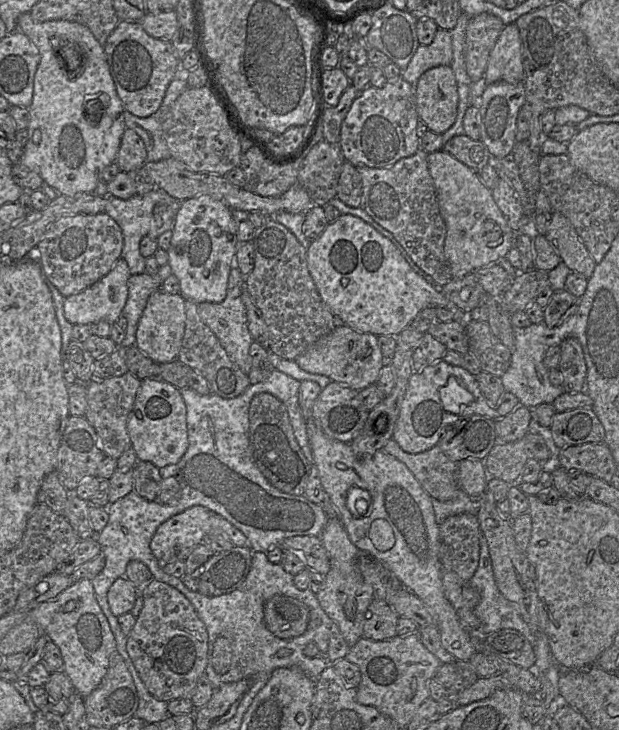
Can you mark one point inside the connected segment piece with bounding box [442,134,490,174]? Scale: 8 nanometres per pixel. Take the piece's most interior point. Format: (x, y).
(474, 154)

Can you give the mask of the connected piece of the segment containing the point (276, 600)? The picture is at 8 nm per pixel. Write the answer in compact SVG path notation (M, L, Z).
M275 595L265 603L264 622L275 636L281 639L295 638L306 631L309 610L296 598Z

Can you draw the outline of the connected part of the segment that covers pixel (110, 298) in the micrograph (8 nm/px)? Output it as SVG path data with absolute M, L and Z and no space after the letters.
M120 257L107 275L82 292L65 298L63 311L72 325L99 321L115 324L128 298L130 271Z

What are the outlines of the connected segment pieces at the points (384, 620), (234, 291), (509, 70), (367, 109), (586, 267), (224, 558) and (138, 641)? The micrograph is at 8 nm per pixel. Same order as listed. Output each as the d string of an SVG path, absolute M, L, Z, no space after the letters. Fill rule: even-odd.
M374 598L367 609L363 624L363 637L382 641L397 636L398 619L399 616L388 603Z
M233 267L229 273L225 299L220 303L202 302L197 305L198 314L202 322L217 337L229 358L243 373L248 374L251 369L251 356L249 354L249 349L253 339L247 327L245 307L241 298L244 287L244 279L245 277L241 274L240 270L237 267Z
M515 23L504 26L489 54L483 77L487 85L499 81L524 85L522 41Z
M402 77L387 81L383 87L368 86L359 92L342 122L339 140L342 154L354 166L393 166L420 148L417 122L415 87Z
M553 211L545 237L571 271L580 273L587 279L592 276L596 263L564 215Z
M234 546L230 550L214 554L205 564L205 570L198 578L198 592L205 596L220 596L239 588L245 581L251 567L254 551L247 546Z
M153 579L142 592L143 608L127 636L127 652L156 699L191 699L207 666L208 633L190 601L176 588Z

